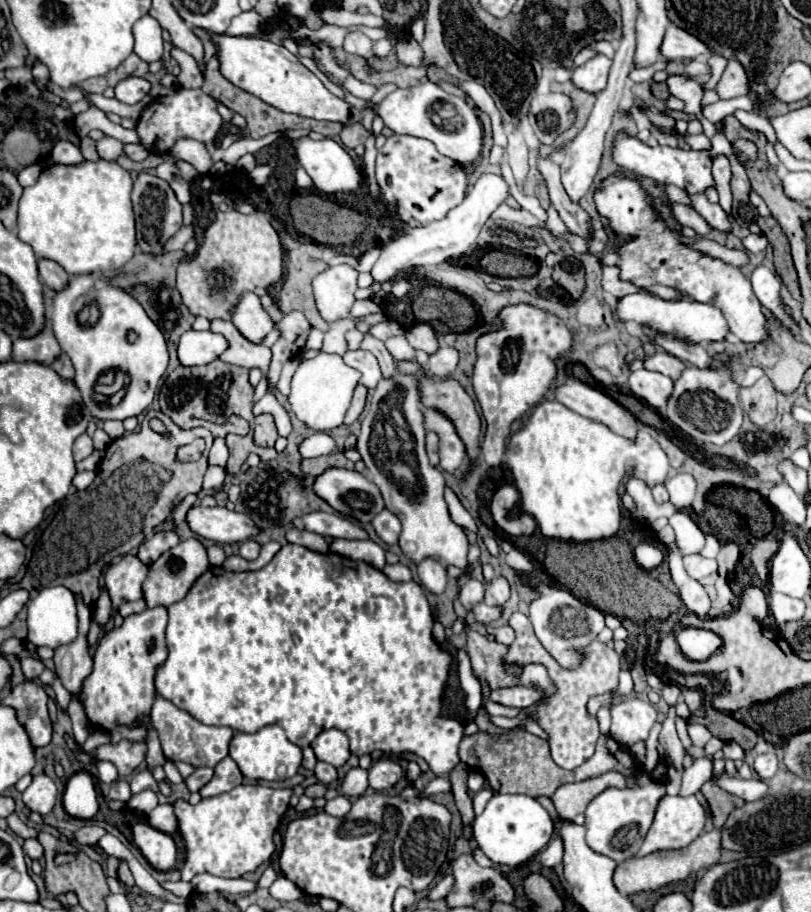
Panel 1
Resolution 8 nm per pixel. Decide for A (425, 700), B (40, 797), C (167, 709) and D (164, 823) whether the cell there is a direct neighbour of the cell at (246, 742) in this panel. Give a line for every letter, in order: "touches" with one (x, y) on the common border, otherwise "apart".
A: touches (267, 725)
B: apart
C: touches (229, 742)
D: apart

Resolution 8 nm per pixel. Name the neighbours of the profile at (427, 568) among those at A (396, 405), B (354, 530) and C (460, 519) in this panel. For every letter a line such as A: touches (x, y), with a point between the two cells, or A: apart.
A: touches (433, 558)
B: apart
C: apart

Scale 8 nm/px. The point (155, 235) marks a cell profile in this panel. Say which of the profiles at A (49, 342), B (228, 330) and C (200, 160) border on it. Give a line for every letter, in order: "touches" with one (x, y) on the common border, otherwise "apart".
A: apart
B: apart
C: apart

